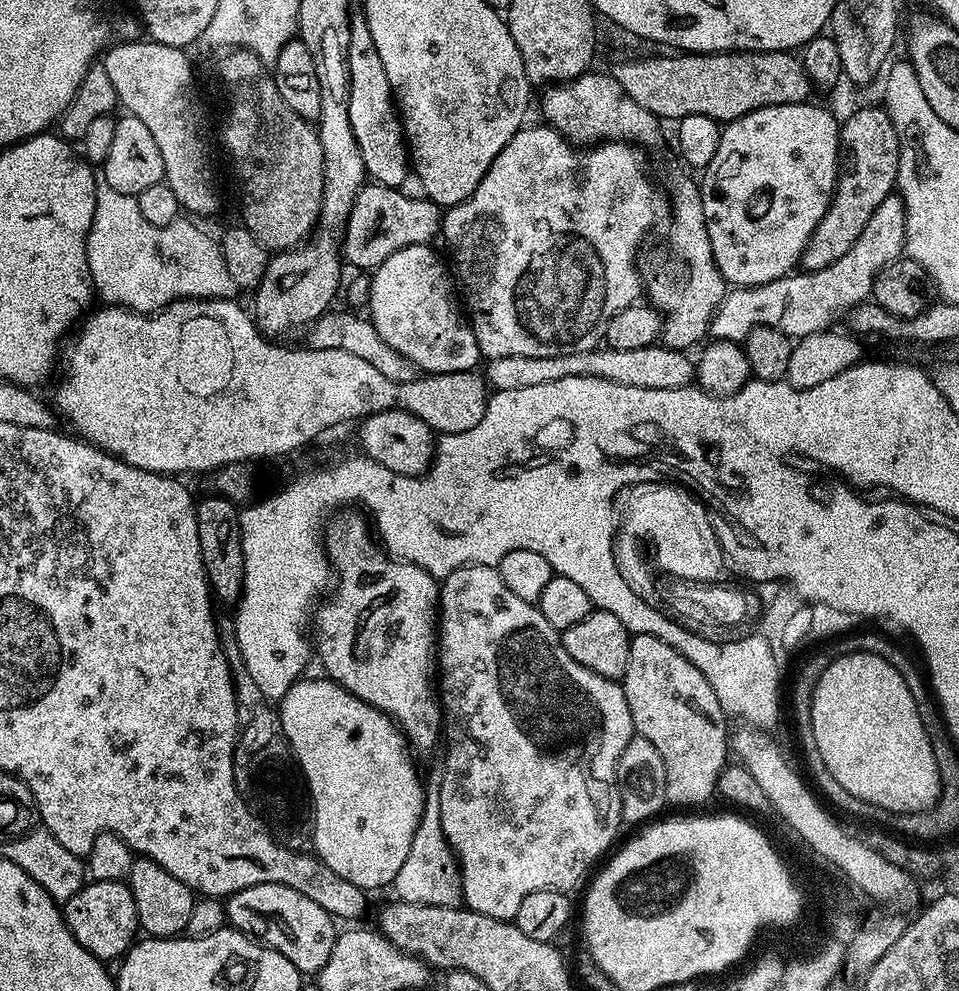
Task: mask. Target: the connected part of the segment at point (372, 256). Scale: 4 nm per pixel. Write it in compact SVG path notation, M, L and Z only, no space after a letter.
M368 182L360 189L358 198L352 207L348 224L344 227L342 256L347 263L349 260L349 262L353 264L353 269L374 270L382 262L386 262L386 258L390 258L390 254L394 254L406 246L414 246L415 244L431 245L433 243L432 239L434 239L435 236L437 239L441 228L441 205L429 199L419 200L418 198L408 198L400 188L388 188L385 184Z

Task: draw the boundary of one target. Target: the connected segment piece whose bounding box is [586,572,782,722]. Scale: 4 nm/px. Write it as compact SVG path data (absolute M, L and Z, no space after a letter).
M602 572L600 584L586 590L586 595L599 611L614 614L614 618L618 618L618 622L626 626L629 634L650 634L674 646L674 650L678 650L687 660L694 662L694 666L702 670L706 682L710 682L714 694L718 694L718 702L729 717L741 716L744 719L741 721L744 722L760 722L756 720L772 720L779 714L782 673L772 665L762 646L758 646L758 642L749 641L744 646L713 648L701 639L682 638L682 632L674 630L674 626L669 626L663 617L652 612L652 608L644 608L644 604L638 602L636 610L630 610L624 600L628 592L622 588L620 576L616 576L614 572Z

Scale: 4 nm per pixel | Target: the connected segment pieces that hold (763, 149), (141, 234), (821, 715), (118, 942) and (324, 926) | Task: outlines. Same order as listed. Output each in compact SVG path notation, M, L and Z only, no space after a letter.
M813 102L802 104L783 104L782 106L766 106L740 116L737 120L727 121L720 133L720 145L714 158L702 170L704 177L699 177L702 210L706 214L706 230L710 234L710 250L714 254L714 262L722 274L722 278L729 285L738 288L756 288L759 284L774 282L778 278L789 275L800 264L800 255L806 250L818 222L822 222L822 214L830 206L832 196L836 193L836 178L840 175L840 125L824 108L819 108Z
M100 182L96 186L94 218L85 240L88 269L92 275L92 286L97 297L105 305L128 308L131 312L151 314L160 311L175 300L231 300L238 289L234 278L226 271L222 250L215 239L211 240L188 218L170 222L170 226L154 226L142 218L136 197L127 196L114 186Z
M873 652L837 655L816 679L810 717L813 718L814 739L826 770L834 774L834 782L838 782L842 790L893 814L925 812L936 805L940 798L940 775L932 743L923 729L919 706L914 694L910 694L910 686L906 686L902 674L898 674L886 658Z
M92 880L85 883L74 898L63 901L62 911L74 938L78 938L78 942L82 942L82 946L86 946L86 950L90 950L90 954L99 960L119 961L137 939L140 923L134 906L134 894L125 881Z
M274 882L250 886L246 890L232 893L226 900L226 920L239 932L251 933L261 944L278 950L282 958L290 958L290 962L294 962L294 966L302 974L319 974L330 958L330 950L334 950L338 935L334 918L329 912L322 910L318 902L306 898L306 894L298 894L298 890L290 886Z

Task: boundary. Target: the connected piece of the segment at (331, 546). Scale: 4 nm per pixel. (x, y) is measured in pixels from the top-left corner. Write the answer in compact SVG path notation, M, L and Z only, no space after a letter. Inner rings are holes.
M360 510L337 511L327 521L323 533L335 580L332 597L314 612L314 652L317 657L320 655L320 664L328 671L325 672L327 679L341 684L362 702L392 717L417 753L428 752L442 736L442 705L436 681L440 584L425 568L395 559L377 547L365 513L352 511Z

